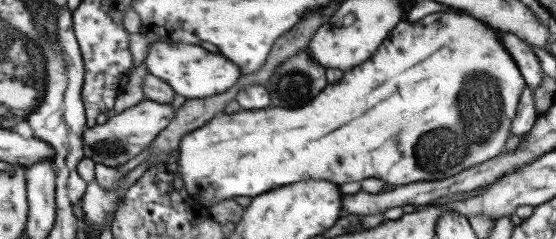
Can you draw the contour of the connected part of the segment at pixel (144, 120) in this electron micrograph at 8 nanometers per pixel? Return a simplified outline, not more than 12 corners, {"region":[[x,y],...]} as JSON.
{"region":[[146,98],[86,126],[84,157],[121,166],[169,125],[172,103]]}

